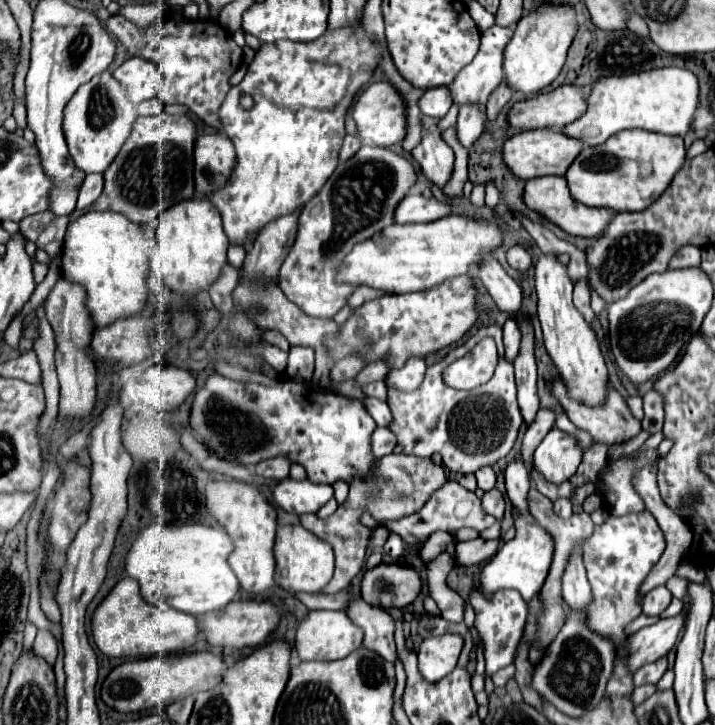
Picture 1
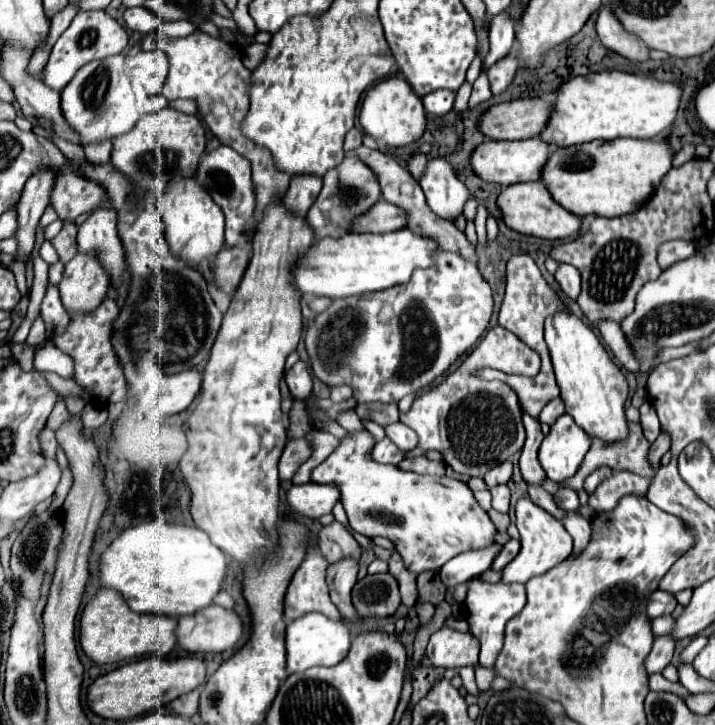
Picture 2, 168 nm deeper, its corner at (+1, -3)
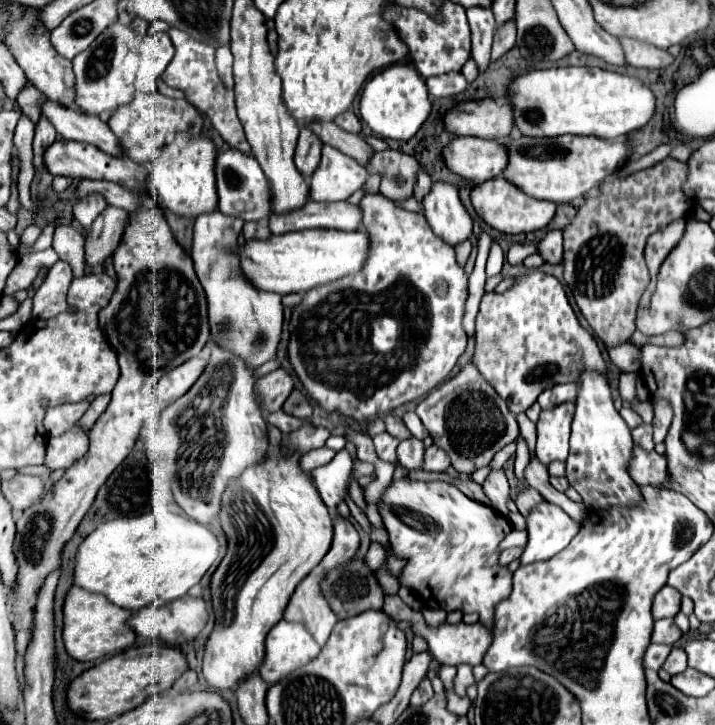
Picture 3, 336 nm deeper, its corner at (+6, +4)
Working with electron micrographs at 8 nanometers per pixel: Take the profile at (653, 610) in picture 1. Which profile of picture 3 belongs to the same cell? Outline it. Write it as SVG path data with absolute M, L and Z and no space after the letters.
M663 586L653 598L653 618L655 620L673 618L679 612L679 606L681 606L681 594L671 586Z

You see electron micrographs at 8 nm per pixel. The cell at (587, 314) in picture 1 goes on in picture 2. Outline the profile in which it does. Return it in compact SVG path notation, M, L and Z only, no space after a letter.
M560 263L554 277L556 277L556 281L562 287L566 297L570 297L570 299L578 297L578 293L580 293L580 273L578 273L576 267Z

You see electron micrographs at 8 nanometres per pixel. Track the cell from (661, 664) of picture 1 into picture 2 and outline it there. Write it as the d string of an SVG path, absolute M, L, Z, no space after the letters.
M668 635L656 637L654 647L646 659L646 671L648 673L660 673L672 661L674 647L676 647L676 641L672 641L672 637L668 637Z

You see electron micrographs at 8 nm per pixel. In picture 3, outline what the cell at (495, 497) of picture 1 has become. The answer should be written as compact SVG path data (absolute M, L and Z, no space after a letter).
M493 470L487 480L483 482L483 492L487 494L487 498L491 500L491 506L501 512L507 514L507 502L509 502L509 482L503 470Z

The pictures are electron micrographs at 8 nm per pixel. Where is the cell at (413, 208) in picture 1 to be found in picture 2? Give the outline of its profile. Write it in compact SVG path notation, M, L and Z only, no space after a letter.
M380 199L376 205L372 205L372 209L368 209L368 213L364 213L364 217L360 217L360 221L356 221L356 229L352 229L352 233L386 233L386 231L398 231L402 229L406 223L406 213Z

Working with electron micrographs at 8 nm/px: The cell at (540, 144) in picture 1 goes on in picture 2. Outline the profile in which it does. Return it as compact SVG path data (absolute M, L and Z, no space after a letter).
M538 137L524 139L524 141L486 141L484 145L478 145L472 151L470 165L472 165L472 171L482 181L490 181L490 183L498 183L500 187L508 187L508 185L522 183L522 181L538 181L540 171L542 171L544 163L548 161L548 157L550 157L548 143L544 143Z

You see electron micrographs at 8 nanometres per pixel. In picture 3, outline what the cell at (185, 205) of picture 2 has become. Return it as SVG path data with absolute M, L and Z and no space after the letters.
M177 134L163 148L163 154L151 164L151 186L159 192L165 210L179 218L195 220L201 214L217 210L217 190L215 190L215 146L209 138L191 138L189 134Z

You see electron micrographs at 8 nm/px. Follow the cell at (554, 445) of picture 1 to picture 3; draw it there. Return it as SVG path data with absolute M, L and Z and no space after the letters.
M565 402L551 410L543 410L537 422L537 458L545 466L555 460L567 460L569 428L571 428L573 402Z

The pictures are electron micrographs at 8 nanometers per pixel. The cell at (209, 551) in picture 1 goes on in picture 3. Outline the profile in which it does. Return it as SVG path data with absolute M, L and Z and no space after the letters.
M149 512L133 518L115 518L97 526L97 530L93 530L79 546L75 584L89 592L101 592L113 604L135 612L149 604L163 606L185 596L191 586L201 582L201 578L213 566L217 554L219 542L215 534L207 526L201 526L199 522L187 516L179 516L175 512Z

